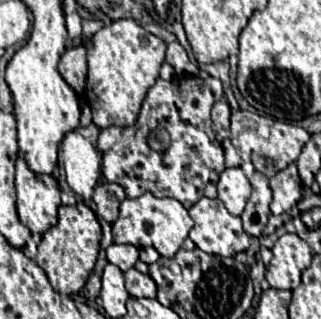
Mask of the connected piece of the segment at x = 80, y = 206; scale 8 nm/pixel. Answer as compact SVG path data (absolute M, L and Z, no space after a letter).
M77 203L71 207L59 207L57 223L43 233L33 261L45 271L45 275L49 277L57 293L73 295L83 289L89 273L95 267L97 253L99 253L99 241L101 241L101 225L95 213L85 203Z

